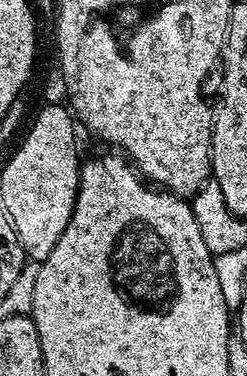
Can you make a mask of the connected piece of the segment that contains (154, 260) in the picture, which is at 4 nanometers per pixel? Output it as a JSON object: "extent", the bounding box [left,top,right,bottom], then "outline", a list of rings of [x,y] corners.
{"extent":[110,229,178,313],"outline":[[[130,229],[134,237],[130,237],[130,249],[122,249],[122,241],[110,241],[110,273],[114,273],[114,293],[118,297],[126,297],[126,305],[134,305],[134,309],[146,309],[146,313],[166,313],[170,305],[174,305],[174,297],[178,297],[178,273],[174,273],[174,257],[170,257],[170,249],[162,245],[162,237],[158,233],[146,233],[146,229]]]}

